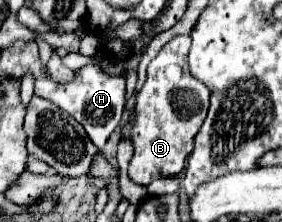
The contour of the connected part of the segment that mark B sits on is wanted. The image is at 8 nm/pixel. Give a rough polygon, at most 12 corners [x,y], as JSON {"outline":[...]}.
{"outline":[[190,35],[150,61],[128,177],[178,175],[210,91],[186,61]]}

